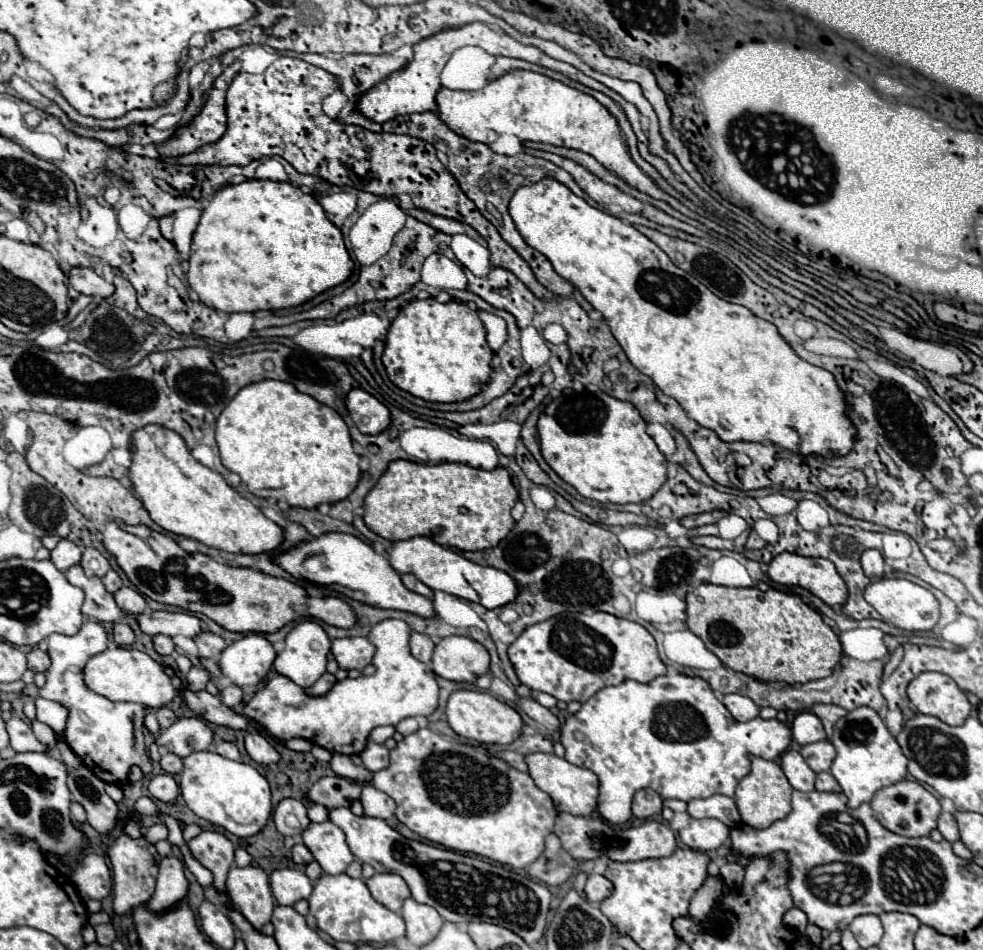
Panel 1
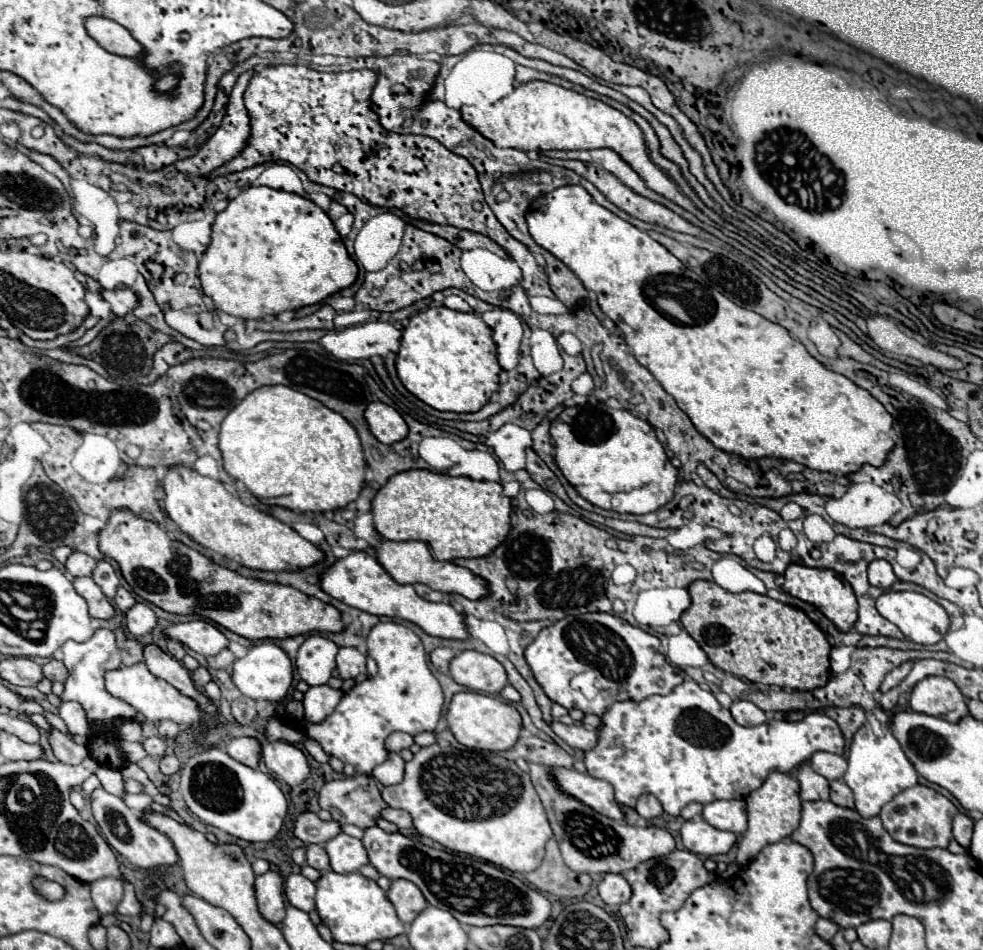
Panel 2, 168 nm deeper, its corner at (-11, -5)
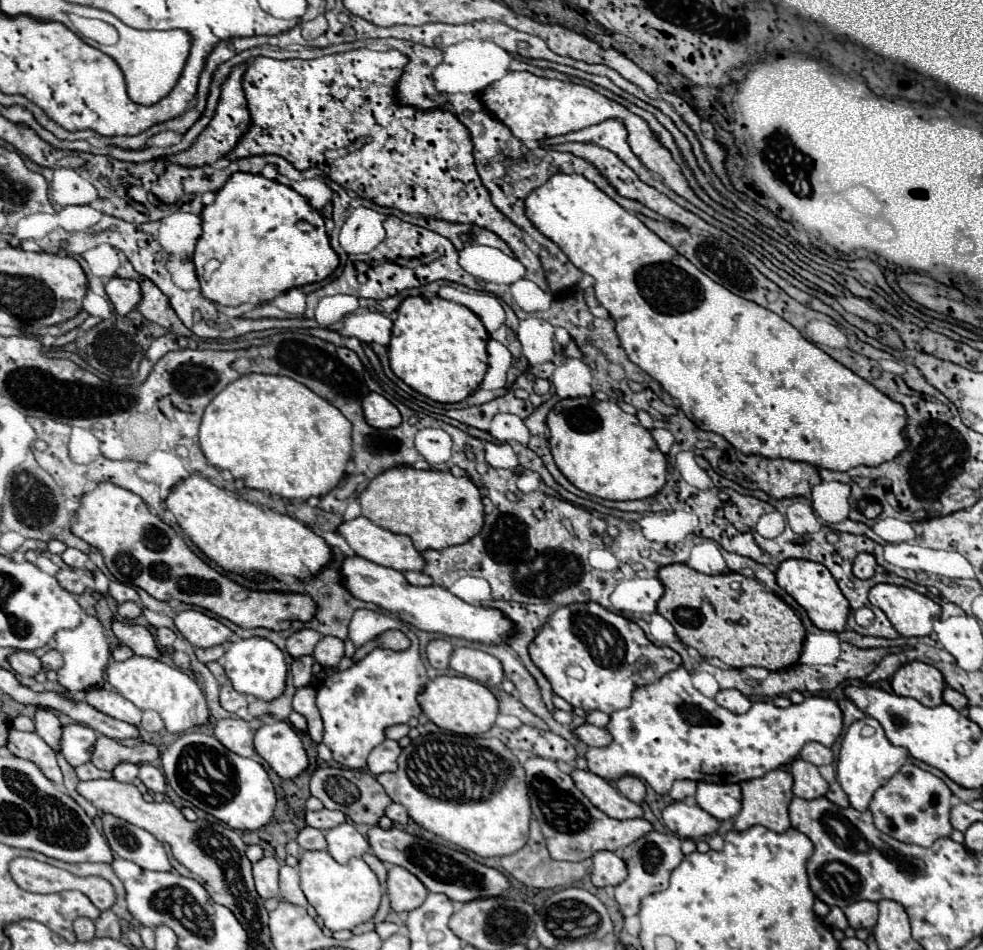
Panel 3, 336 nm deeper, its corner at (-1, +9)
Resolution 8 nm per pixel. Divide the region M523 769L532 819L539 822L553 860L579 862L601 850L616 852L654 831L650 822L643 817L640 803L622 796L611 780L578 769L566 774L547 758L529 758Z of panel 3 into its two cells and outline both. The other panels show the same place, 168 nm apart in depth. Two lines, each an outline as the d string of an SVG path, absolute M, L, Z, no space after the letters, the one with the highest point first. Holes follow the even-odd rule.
M529 758L525 764L526 783L532 819L539 822L550 858L579 862L591 858L601 850L619 851L635 842L641 836L654 831L644 817L615 820L593 806L587 796L577 789L570 774L562 772L553 760Z
M578 769L570 772L570 776L577 789L581 790L583 795L587 796L589 801L593 803L593 806L602 810L609 818L628 820L643 817L643 808L641 808L640 803L622 796L611 780L601 778L590 771Z

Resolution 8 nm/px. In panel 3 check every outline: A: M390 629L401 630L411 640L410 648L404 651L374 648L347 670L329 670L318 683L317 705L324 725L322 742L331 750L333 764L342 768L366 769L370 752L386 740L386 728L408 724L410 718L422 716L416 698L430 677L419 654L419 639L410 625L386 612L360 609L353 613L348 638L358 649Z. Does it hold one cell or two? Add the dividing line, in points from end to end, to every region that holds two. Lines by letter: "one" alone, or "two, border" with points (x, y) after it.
A: one

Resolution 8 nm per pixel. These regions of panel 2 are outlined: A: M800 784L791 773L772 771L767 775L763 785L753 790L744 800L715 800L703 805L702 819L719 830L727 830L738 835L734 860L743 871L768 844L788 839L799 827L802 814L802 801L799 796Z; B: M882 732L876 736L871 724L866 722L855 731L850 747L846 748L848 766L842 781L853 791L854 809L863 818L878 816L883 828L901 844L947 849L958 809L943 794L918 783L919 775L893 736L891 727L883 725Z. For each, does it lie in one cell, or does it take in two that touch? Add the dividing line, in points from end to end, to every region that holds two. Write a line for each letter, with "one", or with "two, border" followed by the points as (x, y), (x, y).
A: two, border (744, 800), (747, 827), (740, 837)
B: two, border (918, 783), (903, 789), (893, 796), (880, 809), (878, 816)

